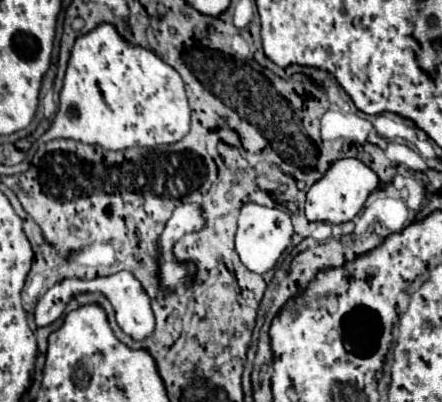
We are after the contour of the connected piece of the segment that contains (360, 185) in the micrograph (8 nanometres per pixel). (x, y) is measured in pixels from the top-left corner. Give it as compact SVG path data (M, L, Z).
M348 157L348 159L334 161L330 169L324 173L324 177L320 177L320 181L316 181L308 193L314 193L314 195L318 193L318 211L322 211L320 219L330 221L330 223L344 223L344 221L354 219L360 213L366 197L376 187L378 187L376 173L370 167L366 167L362 161Z

